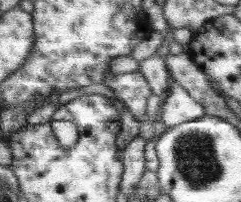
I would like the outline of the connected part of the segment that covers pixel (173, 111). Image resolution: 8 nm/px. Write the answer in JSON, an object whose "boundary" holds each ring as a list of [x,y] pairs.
{"boundary":[[[171,80],[168,90],[170,95],[158,112],[160,129],[172,128],[206,115],[204,108],[180,84]]]}

